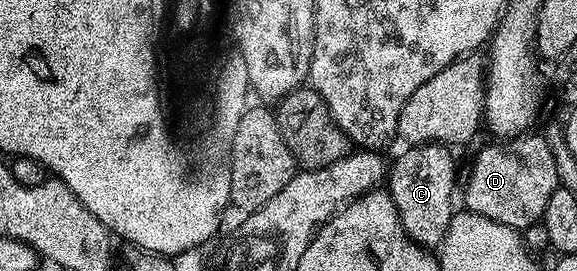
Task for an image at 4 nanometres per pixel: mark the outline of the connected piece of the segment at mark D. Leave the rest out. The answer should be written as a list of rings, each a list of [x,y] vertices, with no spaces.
[[[524,133],[480,149],[463,195],[466,210],[516,229],[531,227],[534,223],[536,226],[542,220],[549,197],[560,186],[551,144],[535,134]]]

